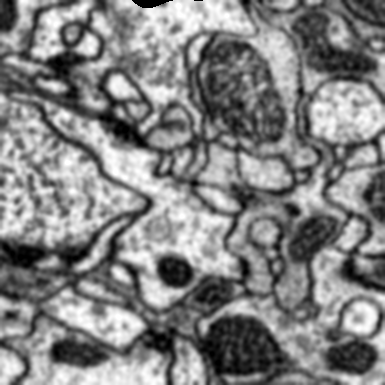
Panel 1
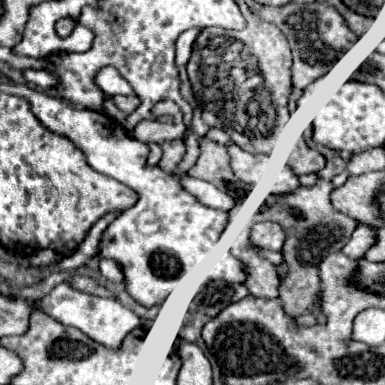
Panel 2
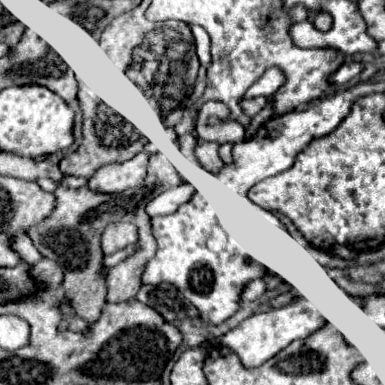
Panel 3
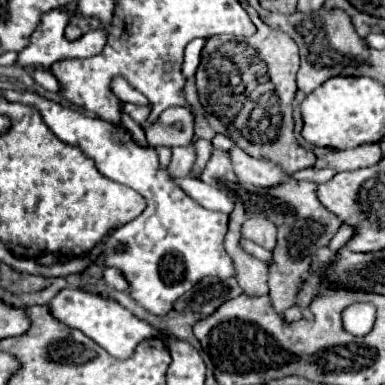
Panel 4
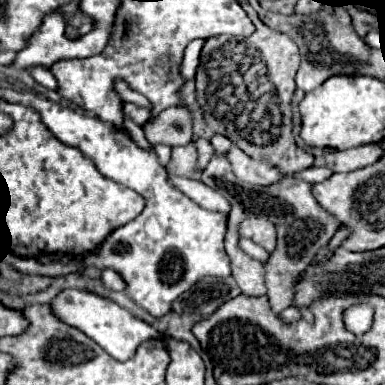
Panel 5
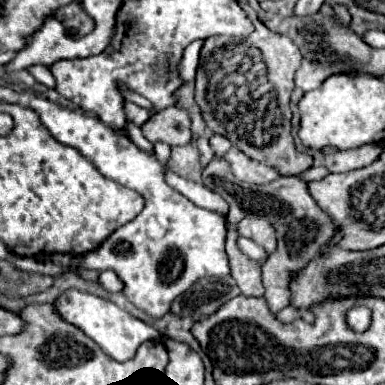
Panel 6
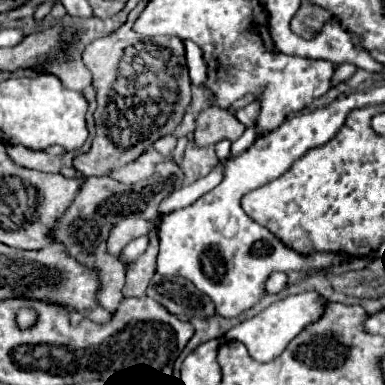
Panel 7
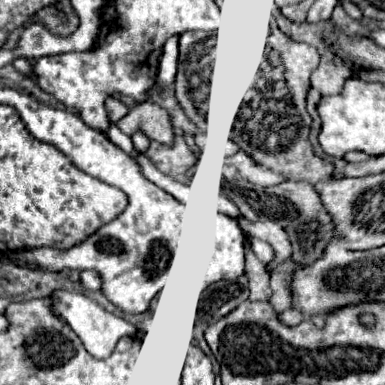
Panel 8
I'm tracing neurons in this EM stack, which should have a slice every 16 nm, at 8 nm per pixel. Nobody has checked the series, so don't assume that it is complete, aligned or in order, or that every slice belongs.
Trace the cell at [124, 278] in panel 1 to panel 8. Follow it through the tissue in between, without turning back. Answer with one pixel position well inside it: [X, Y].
[90, 280]

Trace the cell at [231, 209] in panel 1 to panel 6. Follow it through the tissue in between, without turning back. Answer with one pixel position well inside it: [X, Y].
[200, 195]

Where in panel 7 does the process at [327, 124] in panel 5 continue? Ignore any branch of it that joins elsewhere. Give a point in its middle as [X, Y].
[37, 112]

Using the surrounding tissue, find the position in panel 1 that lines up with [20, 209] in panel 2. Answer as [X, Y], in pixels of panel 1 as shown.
[29, 215]

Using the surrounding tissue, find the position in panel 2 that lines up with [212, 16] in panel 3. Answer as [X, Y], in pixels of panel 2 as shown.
[172, 20]

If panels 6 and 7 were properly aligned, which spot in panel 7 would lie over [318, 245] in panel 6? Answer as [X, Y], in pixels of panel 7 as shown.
[66, 245]

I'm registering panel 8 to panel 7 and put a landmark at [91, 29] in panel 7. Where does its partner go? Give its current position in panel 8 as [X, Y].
[309, 32]

